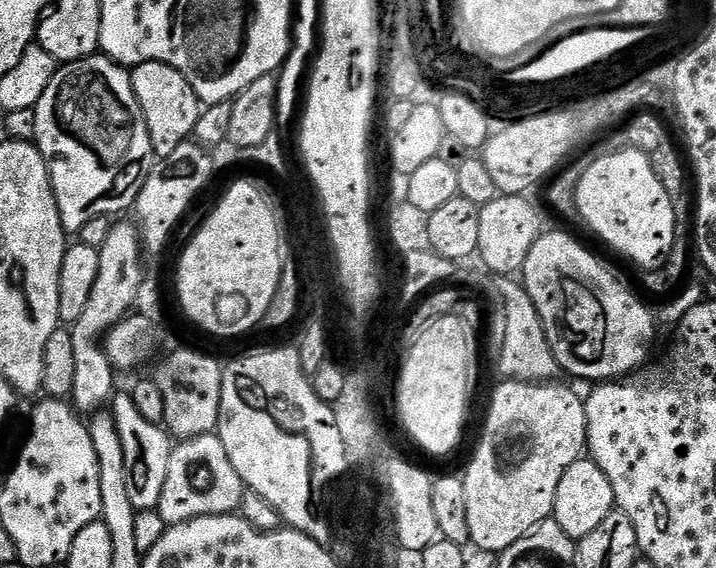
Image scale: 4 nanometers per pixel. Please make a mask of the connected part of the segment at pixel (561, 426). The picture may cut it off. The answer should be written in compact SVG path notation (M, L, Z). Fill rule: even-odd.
M505 379L492 392L492 401L488 404L488 413L484 416L484 429L480 432L480 441L476 444L476 453L468 464L468 469L462 472L464 489L466 490L466 522L468 523L468 538L481 552L505 552L514 542L518 542L523 536L528 536L536 531L536 527L549 519L554 510L554 494L558 494L558 482L562 482L562 474L570 470L574 462L578 462L585 455L588 447L586 438L586 410L584 400L572 388L567 388L561 382L525 382L523 380Z

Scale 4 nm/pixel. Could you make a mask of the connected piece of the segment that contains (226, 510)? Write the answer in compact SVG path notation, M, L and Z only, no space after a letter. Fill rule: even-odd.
M219 435L199 436L193 440L181 440L173 447L170 466L166 466L166 484L162 486L162 498L158 510L169 526L203 516L226 516L239 509L245 491L242 478L238 470L234 470L226 454L226 446L222 446Z

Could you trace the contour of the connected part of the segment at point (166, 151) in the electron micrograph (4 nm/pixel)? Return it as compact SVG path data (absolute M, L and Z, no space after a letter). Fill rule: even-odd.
M162 62L140 64L131 69L130 75L138 106L146 118L146 130L150 130L153 153L160 158L174 154L178 146L189 143L202 111L198 94L194 94L194 86L190 86L190 82L186 82L174 66L166 66Z

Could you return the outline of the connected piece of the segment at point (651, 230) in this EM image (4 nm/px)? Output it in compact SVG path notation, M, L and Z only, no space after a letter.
M636 148L608 150L591 165L585 167L576 191L576 210L579 219L585 220L610 247L621 252L628 260L633 260L640 270L661 268L668 260L670 250L674 246L674 234L678 231L676 224L676 208L674 198L666 194L666 186L654 174L654 166L646 154Z

